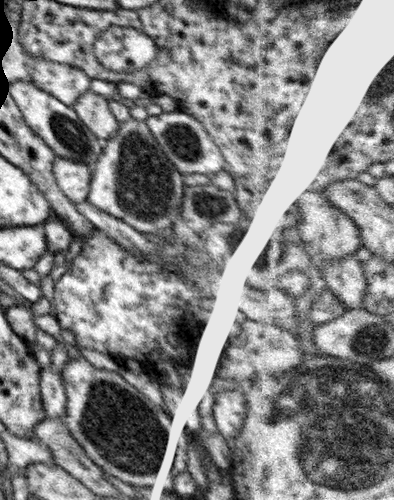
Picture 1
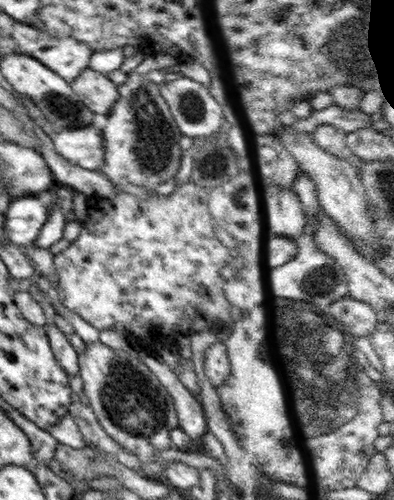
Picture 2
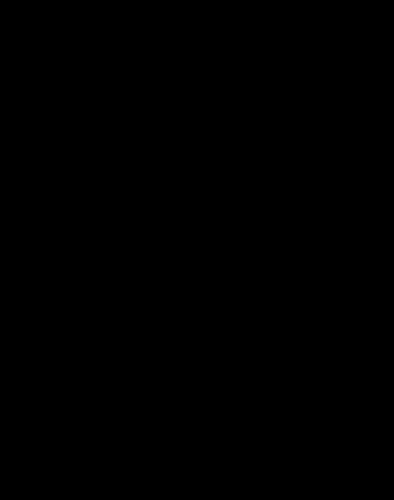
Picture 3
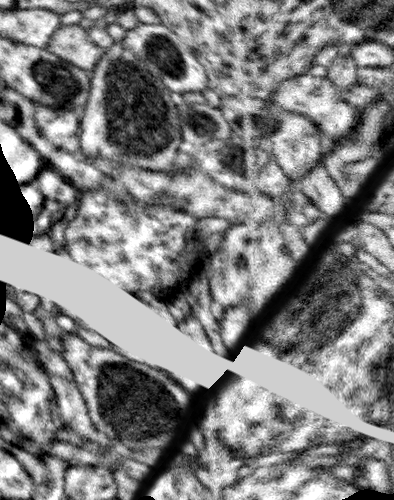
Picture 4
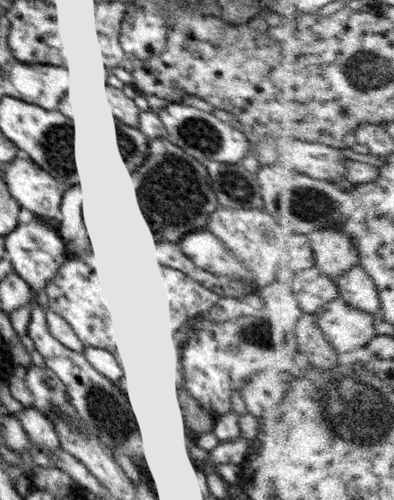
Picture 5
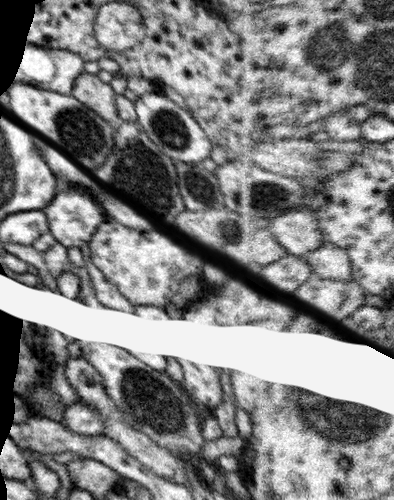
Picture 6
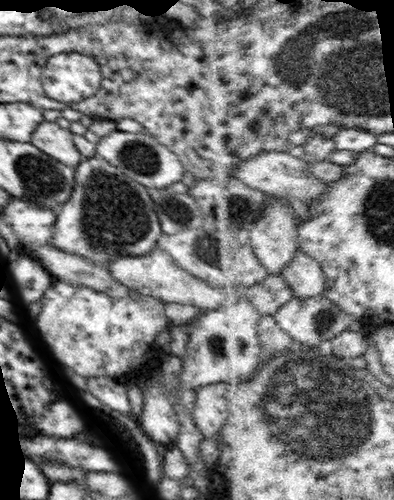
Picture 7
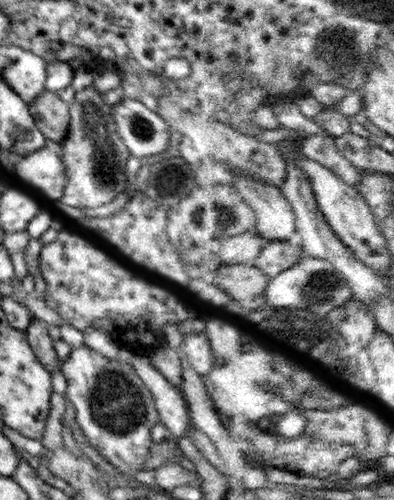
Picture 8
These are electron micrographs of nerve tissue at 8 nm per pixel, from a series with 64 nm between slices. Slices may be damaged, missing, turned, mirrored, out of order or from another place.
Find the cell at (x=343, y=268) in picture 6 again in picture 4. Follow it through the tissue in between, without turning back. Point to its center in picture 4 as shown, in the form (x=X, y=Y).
(x=325, y=191)

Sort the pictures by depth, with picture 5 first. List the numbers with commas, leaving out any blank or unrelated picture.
5, 6, 7, 4, 1, 2, 8

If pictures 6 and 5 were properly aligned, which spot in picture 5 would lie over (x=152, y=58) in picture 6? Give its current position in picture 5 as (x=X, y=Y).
(x=175, y=71)

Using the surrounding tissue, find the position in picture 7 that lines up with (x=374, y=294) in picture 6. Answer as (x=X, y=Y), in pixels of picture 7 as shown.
(x=350, y=320)

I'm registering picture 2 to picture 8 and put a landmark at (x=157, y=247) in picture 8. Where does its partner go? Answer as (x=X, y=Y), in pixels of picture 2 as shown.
(x=202, y=223)

